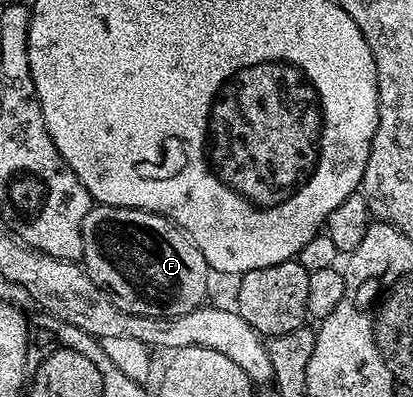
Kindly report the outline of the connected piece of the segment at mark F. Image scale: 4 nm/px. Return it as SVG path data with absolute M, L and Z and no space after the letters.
M101 204L91 205L88 216L84 216L84 224L82 225L82 257L81 265L84 267L86 274L94 283L106 293L112 300L112 304L116 304L116 308L120 308L129 314L136 316L156 316L157 318L171 318L172 316L180 316L184 312L192 312L197 306L203 305L207 301L206 289L210 286L210 277L212 271L210 265L204 260L204 256L200 252L200 248L190 241L189 237L183 231L179 230L170 219L153 214L147 210L133 210L127 206L103 206Z

